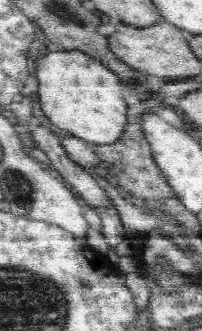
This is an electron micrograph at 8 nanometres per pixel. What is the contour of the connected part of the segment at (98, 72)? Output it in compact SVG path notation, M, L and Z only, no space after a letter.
M50 51L32 63L38 79L38 97L41 109L52 124L72 136L94 146L114 144L128 126L128 104L122 96L124 85L120 78L95 56L84 51Z

